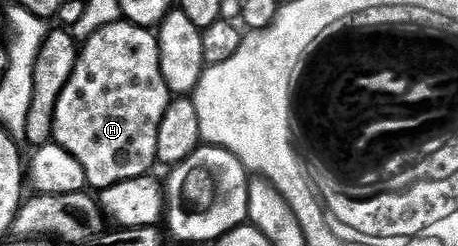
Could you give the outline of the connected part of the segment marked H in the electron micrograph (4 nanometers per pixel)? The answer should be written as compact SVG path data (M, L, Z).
M122 18L82 41L73 74L57 102L54 143L81 162L81 170L85 170L85 178L92 189L102 190L139 179L148 175L151 167L156 167L158 130L172 101L173 93L161 74L158 35L150 28Z

